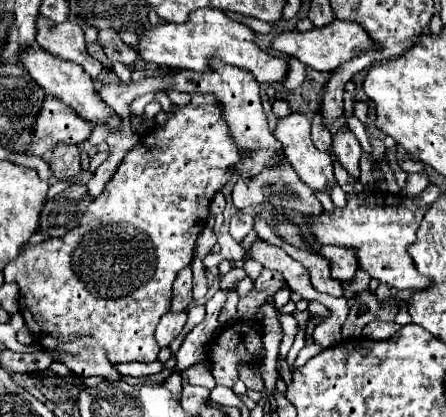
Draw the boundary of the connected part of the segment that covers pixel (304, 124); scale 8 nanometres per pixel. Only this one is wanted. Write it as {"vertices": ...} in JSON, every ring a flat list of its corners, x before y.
{"vertices":[[288,115,278,119,274,137,282,143,286,159,308,187,330,191,336,183,332,159,328,153,314,147,310,139,310,119,306,115]]}

